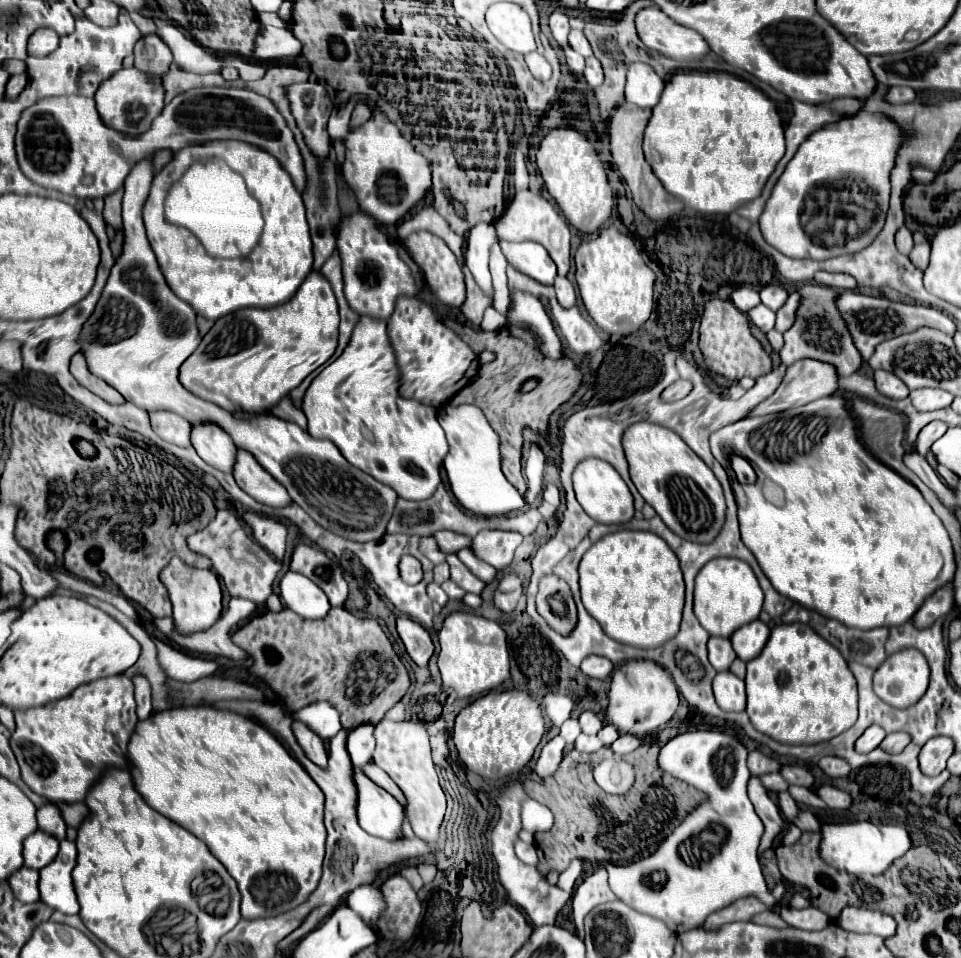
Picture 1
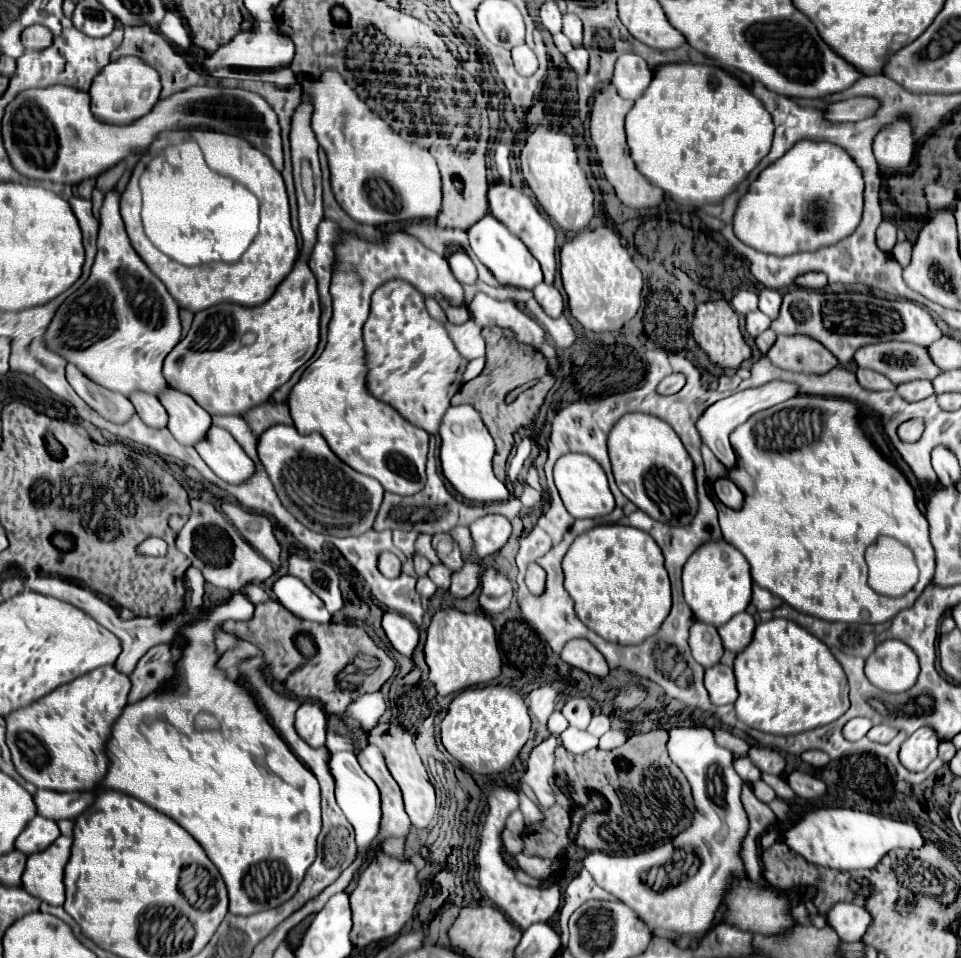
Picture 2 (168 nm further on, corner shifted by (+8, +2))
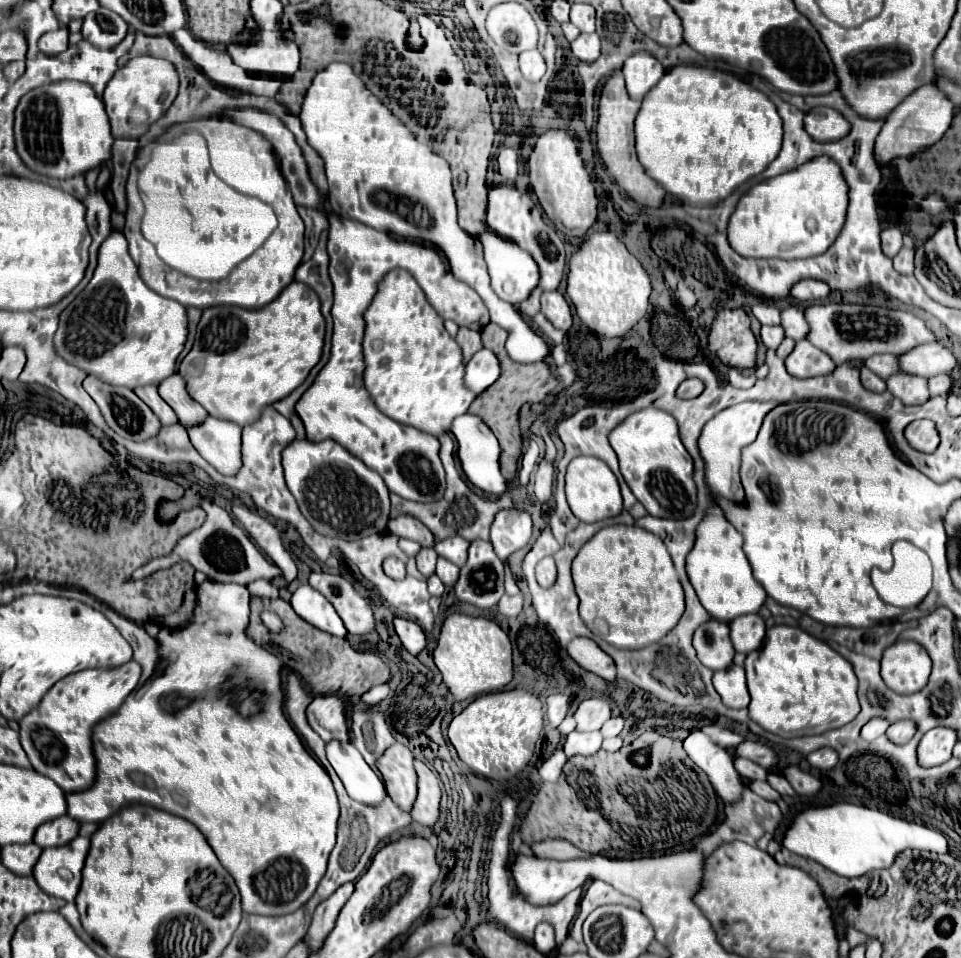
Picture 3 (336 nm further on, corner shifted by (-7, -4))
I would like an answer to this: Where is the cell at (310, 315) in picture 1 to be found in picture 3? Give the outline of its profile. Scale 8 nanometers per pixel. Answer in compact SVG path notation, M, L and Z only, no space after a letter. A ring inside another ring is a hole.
M291 282L275 302L259 310L245 310L239 306L215 306L203 310L201 322L197 326L197 340L191 352L181 360L179 374L185 378L187 392L193 400L205 406L209 416L247 426L259 418L259 412L291 394L297 386L305 382L311 368L317 366L323 354L325 338L325 318L321 314L321 302L315 290L301 282Z

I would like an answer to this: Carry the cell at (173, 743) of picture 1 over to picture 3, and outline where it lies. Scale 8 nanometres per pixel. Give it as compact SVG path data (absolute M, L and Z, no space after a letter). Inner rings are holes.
M205 582L197 586L197 618L188 624L177 628L161 628L157 634L159 652L163 654L163 666L159 666L159 674L147 686L141 686L139 690L131 692L131 698L123 702L119 708L119 714L113 714L107 718L107 722L99 722L95 726L95 758L99 758L99 778L95 780L95 786L85 792L67 794L67 816L75 818L77 822L103 822L111 814L123 808L123 804L151 804L155 808L161 808L165 812L171 812L175 816L181 816L189 822L193 822L203 836L207 838L209 846L217 854L219 862L225 866L225 870L235 878L239 894L241 894L241 906L247 914L265 914L265 916L277 916L277 914L289 914L301 908L317 890L319 880L325 874L329 854L335 846L335 832L337 832L337 818L339 818L339 804L333 790L331 778L325 774L323 766L305 750L303 742L299 740L297 732L291 728L283 714L283 690L279 690L279 672L283 662L273 656L271 652L259 648L255 642L251 642L245 636L245 628L249 624L249 608L251 594L245 586L239 584L219 584L219 582ZM235 690L259 690L261 694L267 694L267 702L263 702L263 710L259 714L253 714L251 718L243 718L235 710Z

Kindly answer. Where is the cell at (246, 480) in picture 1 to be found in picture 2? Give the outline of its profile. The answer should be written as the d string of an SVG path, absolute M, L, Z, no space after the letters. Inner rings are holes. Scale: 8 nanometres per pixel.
M212 424L208 436L204 436L204 440L198 440L194 448L208 464L208 468L230 484L240 484L254 474L254 464L240 448L240 444L228 430L216 424Z

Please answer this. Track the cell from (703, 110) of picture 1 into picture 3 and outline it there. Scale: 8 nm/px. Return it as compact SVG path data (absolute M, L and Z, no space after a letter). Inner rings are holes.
M681 65L667 70L643 100L635 136L639 162L657 184L681 202L715 206L777 158L783 122L775 104L736 75Z

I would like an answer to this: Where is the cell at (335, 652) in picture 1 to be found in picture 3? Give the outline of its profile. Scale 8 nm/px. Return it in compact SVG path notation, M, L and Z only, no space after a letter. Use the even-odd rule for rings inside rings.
M251 598L251 624L247 626L247 636L259 644L261 648L269 650L277 658L281 658L291 670L299 672L307 688L317 696L363 696L367 690L371 690L377 684L387 684L391 680L389 666L377 656L375 652L357 652L345 638L335 638L311 624L307 624L303 618L291 610L291 604L277 598L277 600L263 600L263 598ZM271 610L279 614L283 622L281 632L271 632L261 622L261 612Z

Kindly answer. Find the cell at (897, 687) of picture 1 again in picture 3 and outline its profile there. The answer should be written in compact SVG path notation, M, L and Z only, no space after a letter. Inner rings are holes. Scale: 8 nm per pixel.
M897 640L883 652L881 678L897 694L915 694L925 688L931 674L931 658L913 640Z

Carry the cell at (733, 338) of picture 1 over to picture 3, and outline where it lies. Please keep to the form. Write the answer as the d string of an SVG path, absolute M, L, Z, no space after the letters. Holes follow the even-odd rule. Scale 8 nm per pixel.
M721 310L709 332L709 350L721 358L723 364L733 368L755 368L757 340L749 328L749 316L745 310Z

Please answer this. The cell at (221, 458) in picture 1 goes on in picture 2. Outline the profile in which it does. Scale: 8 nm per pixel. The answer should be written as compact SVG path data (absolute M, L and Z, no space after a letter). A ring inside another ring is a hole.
M164 388L158 400L168 412L168 430L178 442L194 446L200 438L206 436L212 418L188 394L174 388Z

